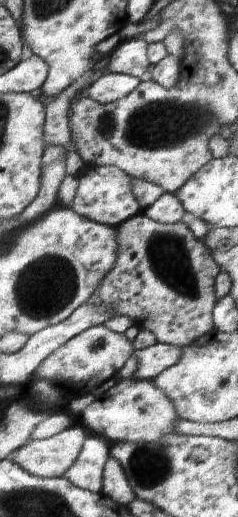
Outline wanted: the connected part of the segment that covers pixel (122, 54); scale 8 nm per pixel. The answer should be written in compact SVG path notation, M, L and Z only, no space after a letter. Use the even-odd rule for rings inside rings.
M127 39L121 42L108 56L107 72L122 73L139 78L150 66L147 59L149 44L142 39Z

